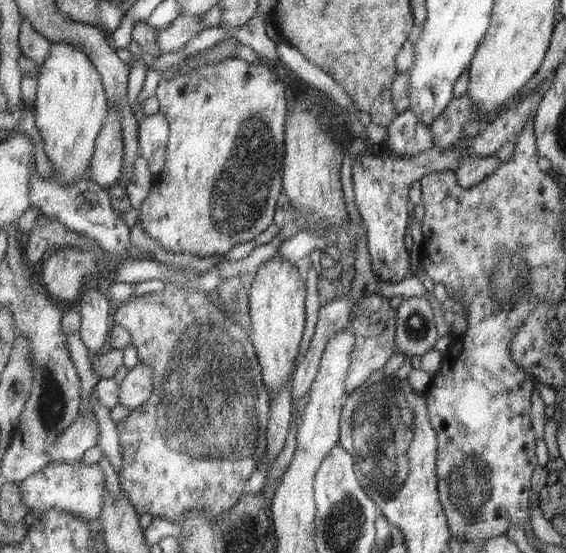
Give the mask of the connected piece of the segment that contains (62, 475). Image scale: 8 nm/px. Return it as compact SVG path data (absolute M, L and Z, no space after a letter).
M52 463L44 471L32 475L28 480L19 482L22 502L36 517L46 516L47 512L57 510L76 515L86 521L98 522L103 514L105 503L104 469L99 464Z

